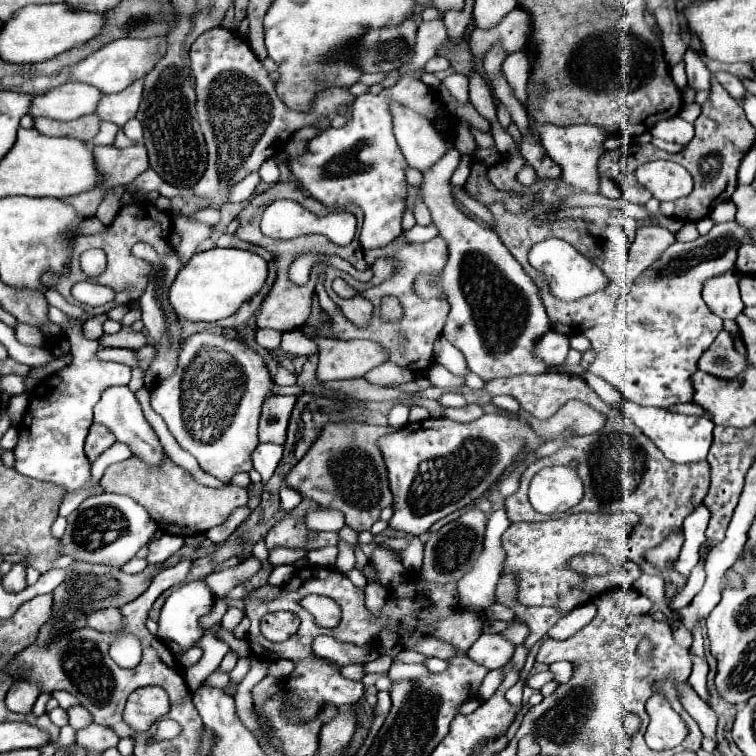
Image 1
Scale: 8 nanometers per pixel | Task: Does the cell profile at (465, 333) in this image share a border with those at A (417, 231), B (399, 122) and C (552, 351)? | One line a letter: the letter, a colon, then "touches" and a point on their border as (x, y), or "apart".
A: touches (436, 227)
B: touches (438, 160)
C: touches (535, 353)

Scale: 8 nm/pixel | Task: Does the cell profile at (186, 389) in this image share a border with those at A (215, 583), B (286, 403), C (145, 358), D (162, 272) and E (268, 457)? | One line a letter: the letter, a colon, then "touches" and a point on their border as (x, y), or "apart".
A: apart
B: touches (259, 416)
C: apart
D: touches (174, 368)
E: touches (252, 454)

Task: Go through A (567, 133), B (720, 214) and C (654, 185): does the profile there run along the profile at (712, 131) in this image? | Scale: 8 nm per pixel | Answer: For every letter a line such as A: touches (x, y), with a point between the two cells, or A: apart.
A: touches (597, 162)
B: touches (717, 203)
C: touches (691, 178)

